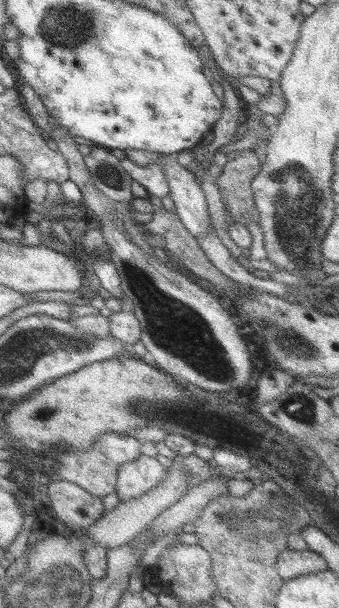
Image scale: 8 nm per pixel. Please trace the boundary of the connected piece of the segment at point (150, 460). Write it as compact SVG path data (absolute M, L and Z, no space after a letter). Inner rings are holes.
M140 454L118 467L114 493L120 502L128 501L150 491L164 475L166 469L155 458Z

